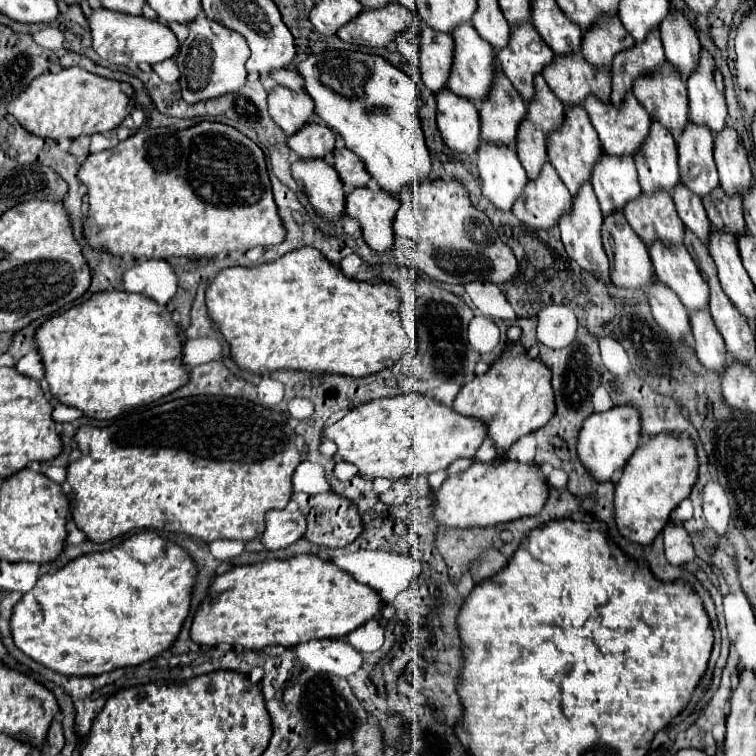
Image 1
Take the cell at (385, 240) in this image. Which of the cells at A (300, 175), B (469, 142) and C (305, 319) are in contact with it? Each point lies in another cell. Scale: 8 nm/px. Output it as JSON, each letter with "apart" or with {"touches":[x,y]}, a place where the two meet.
{"A":{"touches":[344,202]},"B":"apart","C":"apart"}

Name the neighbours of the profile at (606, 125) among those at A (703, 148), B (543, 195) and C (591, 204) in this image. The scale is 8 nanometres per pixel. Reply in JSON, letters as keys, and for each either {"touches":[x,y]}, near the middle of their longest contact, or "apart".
{"A":"apart","B":"apart","C":"apart"}

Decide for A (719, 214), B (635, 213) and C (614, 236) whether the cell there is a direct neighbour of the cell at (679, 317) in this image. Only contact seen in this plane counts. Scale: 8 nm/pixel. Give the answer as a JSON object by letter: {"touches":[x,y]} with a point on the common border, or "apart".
{"A":"apart","B":"apart","C":{"touches":[650,282]}}

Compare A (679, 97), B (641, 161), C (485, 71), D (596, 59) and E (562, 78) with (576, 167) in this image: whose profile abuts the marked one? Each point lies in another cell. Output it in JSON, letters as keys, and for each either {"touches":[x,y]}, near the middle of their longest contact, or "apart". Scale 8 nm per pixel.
{"A":"apart","B":"apart","C":"apart","D":"apart","E":{"touches":[573,106]}}

